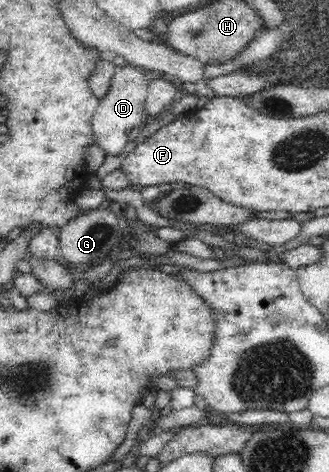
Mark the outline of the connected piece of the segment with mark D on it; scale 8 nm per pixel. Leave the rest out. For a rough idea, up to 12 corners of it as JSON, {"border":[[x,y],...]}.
{"border":[[117,68],[92,119],[104,154],[121,155],[142,127],[143,70]]}

